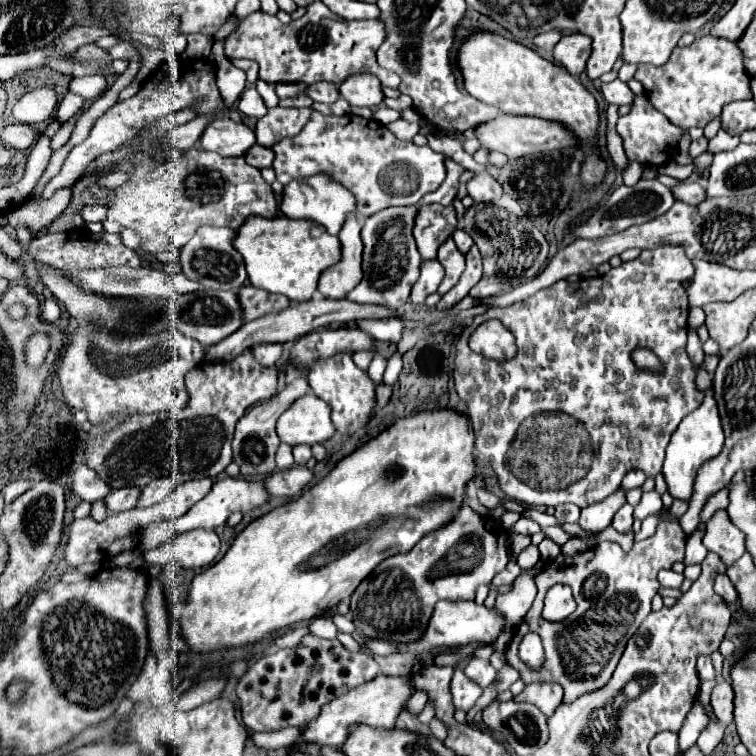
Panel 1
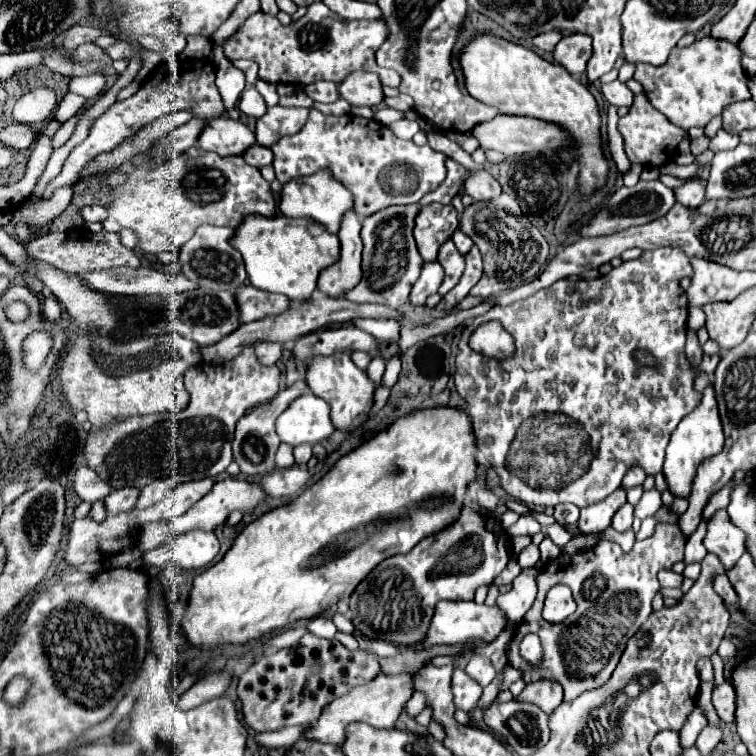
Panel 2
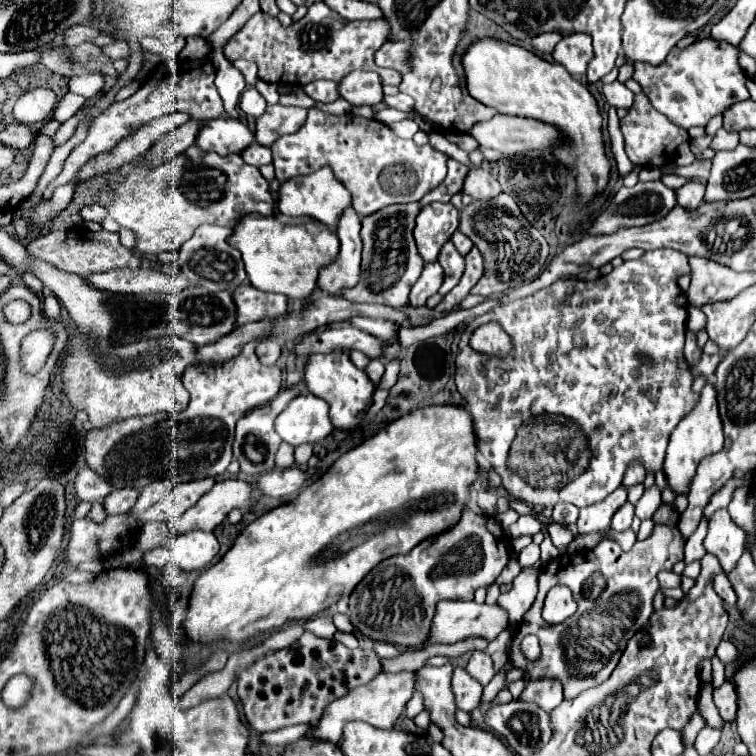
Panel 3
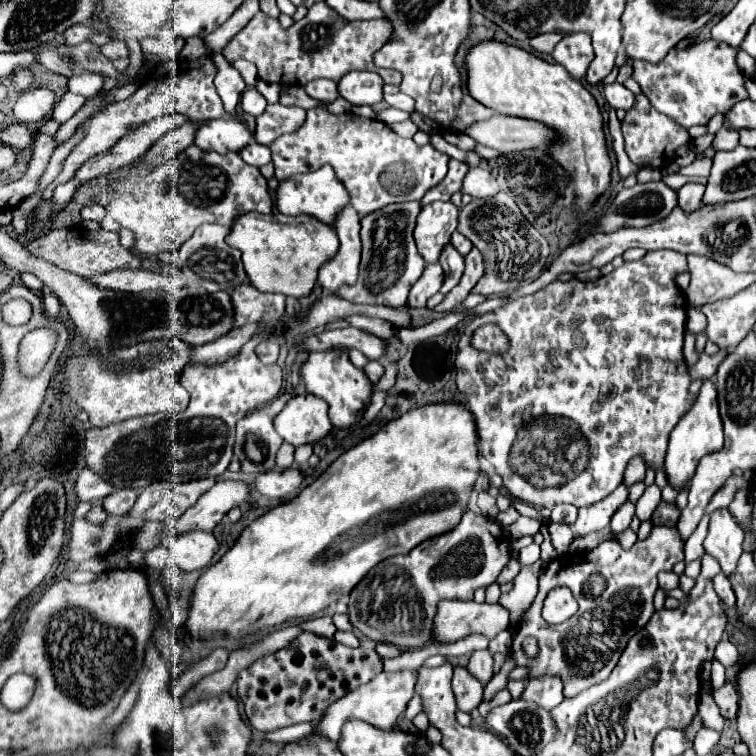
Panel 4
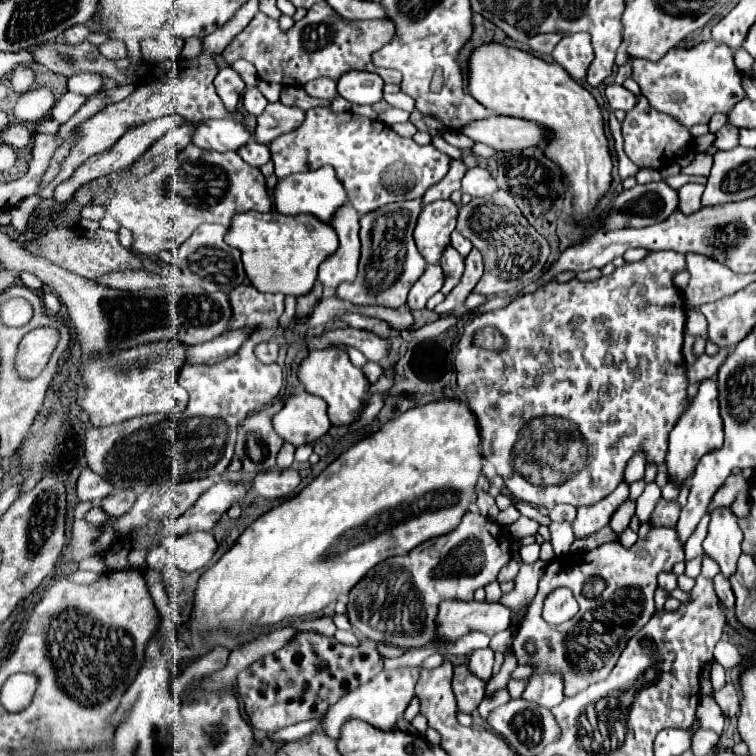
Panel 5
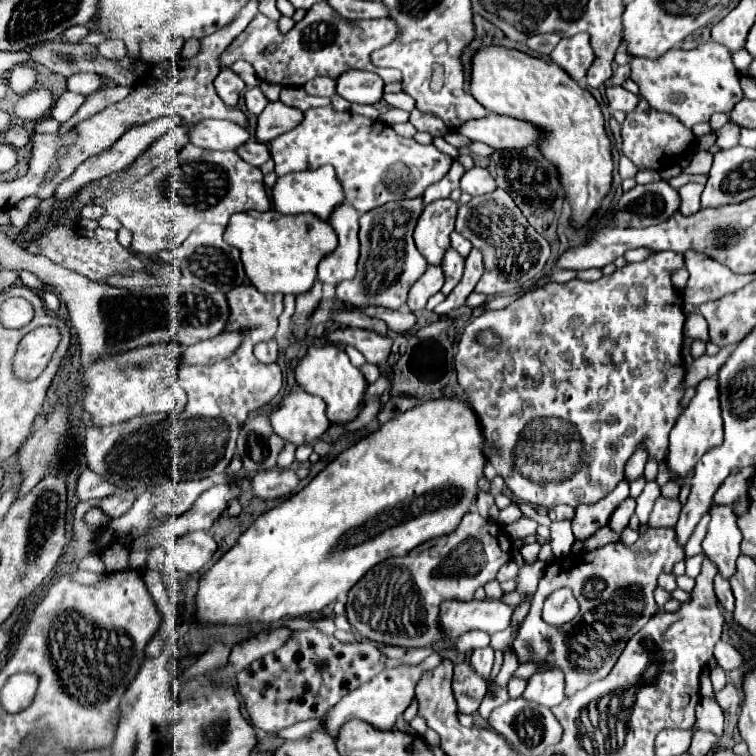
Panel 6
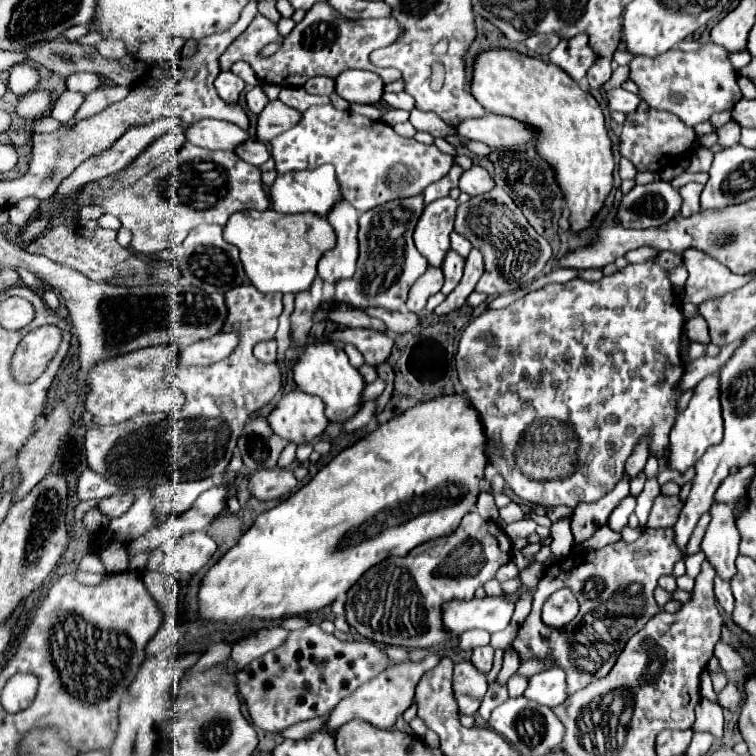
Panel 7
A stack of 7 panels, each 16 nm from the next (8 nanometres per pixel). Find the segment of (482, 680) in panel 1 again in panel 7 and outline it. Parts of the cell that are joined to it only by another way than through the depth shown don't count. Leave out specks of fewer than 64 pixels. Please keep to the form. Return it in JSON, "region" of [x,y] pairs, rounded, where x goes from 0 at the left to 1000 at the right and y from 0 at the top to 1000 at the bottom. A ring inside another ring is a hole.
{"region":[[[640,854],[640,857],[627,857],[624,860],[622,876],[632,884],[632,889],[638,889],[643,894],[646,894],[646,889],[651,884],[651,873],[653,873],[653,857],[651,854]]]}

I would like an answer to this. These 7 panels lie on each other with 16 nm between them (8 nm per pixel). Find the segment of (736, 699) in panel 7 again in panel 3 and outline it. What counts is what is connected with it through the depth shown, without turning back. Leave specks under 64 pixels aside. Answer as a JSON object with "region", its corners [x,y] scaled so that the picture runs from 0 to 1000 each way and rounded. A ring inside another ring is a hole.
{"region":[[[958,902],[952,910],[944,910],[944,931],[958,955],[968,955],[974,947],[974,915],[968,902]]]}

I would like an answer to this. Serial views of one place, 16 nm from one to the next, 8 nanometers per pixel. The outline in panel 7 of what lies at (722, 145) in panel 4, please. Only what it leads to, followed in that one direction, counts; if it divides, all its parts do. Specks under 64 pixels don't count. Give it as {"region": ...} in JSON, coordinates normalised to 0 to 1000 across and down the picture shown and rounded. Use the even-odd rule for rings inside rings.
{"region":[[[963,161],[963,164],[958,164],[952,172],[947,172],[947,177],[950,177],[950,190],[952,190],[955,196],[968,196],[968,193],[974,193],[976,185],[979,185],[979,167]]]}

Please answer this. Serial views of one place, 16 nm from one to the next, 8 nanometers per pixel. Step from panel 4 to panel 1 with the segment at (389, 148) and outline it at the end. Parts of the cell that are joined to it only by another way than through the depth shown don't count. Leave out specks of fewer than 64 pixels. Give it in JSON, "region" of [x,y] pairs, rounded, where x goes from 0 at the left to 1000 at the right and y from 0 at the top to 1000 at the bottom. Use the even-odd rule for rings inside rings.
{"region":[[[413,148],[413,159],[402,167],[402,175],[362,190],[360,198],[365,204],[362,225],[370,243],[378,246],[386,238],[426,228],[471,259],[479,288],[495,286],[516,272],[548,272],[561,257],[579,251],[590,233],[585,204],[574,201],[569,193],[526,185],[497,159],[468,151],[444,156]]]}

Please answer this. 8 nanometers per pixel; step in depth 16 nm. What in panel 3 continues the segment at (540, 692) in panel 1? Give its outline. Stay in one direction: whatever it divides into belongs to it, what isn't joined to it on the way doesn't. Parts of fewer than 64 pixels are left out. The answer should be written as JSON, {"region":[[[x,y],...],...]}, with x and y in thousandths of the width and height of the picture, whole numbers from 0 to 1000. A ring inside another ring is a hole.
{"region":[[[714,897],[706,902],[698,902],[693,915],[688,918],[688,926],[693,929],[706,929],[725,944],[743,929],[743,910],[738,899],[725,899]]]}

